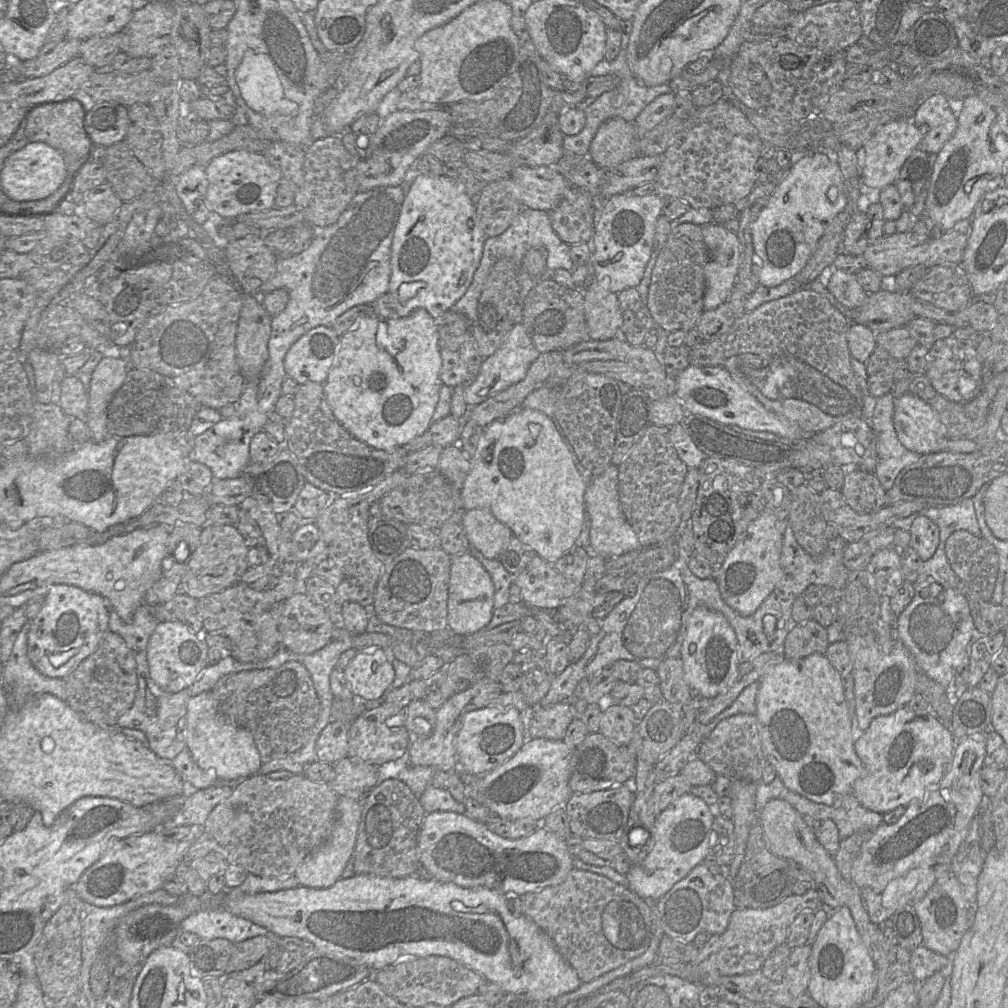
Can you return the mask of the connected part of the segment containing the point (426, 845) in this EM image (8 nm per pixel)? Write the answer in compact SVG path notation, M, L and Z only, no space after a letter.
M451 811L426 813L418 834L417 852L419 864L425 866L433 879L453 883L464 888L488 888L508 896L523 896L547 886L557 885L565 880L574 868L574 857L568 850L566 841L539 825L537 829L519 839L503 838L490 831L484 822L464 814Z

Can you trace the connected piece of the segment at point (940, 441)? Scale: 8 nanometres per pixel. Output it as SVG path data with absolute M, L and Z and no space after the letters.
M910 392L894 399L894 428L902 445L925 455L945 450L945 428L936 411Z

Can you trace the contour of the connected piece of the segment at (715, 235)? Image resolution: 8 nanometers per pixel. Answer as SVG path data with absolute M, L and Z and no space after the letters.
M711 222L701 227L704 242L710 252L710 260L705 267L703 307L706 311L728 301L737 280L741 242L736 232L722 224Z

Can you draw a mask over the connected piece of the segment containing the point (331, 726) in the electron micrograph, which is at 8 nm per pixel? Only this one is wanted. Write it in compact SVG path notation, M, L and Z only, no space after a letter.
M330 721L321 731L315 745L318 761L334 765L347 756L349 724Z

